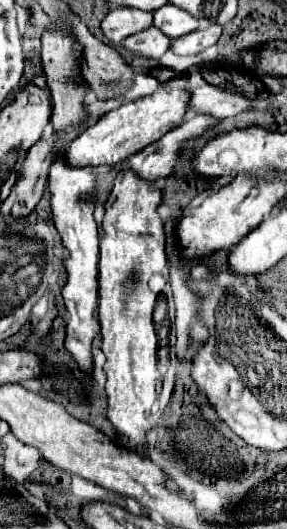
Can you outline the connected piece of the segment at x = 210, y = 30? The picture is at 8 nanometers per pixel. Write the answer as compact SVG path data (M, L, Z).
M210 24L208 28L200 28L200 30L194 30L190 34L184 34L180 38L172 40L172 50L180 56L198 54L198 52L206 50L208 46L214 46L218 42L220 34L222 34L222 26Z

